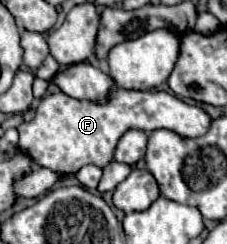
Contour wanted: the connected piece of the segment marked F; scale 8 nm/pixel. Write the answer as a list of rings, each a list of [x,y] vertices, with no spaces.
[[[111,88],[105,104],[91,100],[75,100],[59,92],[45,96],[35,110],[35,118],[17,128],[19,130],[17,150],[29,154],[37,166],[45,166],[61,174],[61,178],[73,178],[85,164],[99,162],[99,166],[107,166],[113,160],[119,138],[131,128],[143,132],[165,128],[177,132],[183,138],[199,138],[207,132],[209,124],[211,118],[207,116],[205,110],[189,106],[167,92],[157,90],[135,92],[135,90]]]

